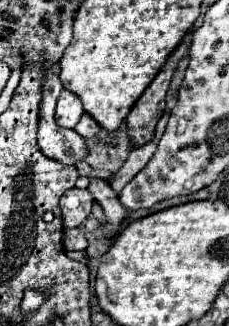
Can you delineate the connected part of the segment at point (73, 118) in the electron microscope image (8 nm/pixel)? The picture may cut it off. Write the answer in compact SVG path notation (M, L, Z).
M62 91L62 95L58 97L58 103L56 103L56 123L60 127L66 127L66 129L74 129L76 123L80 121L82 117L82 101L70 93L70 91Z

